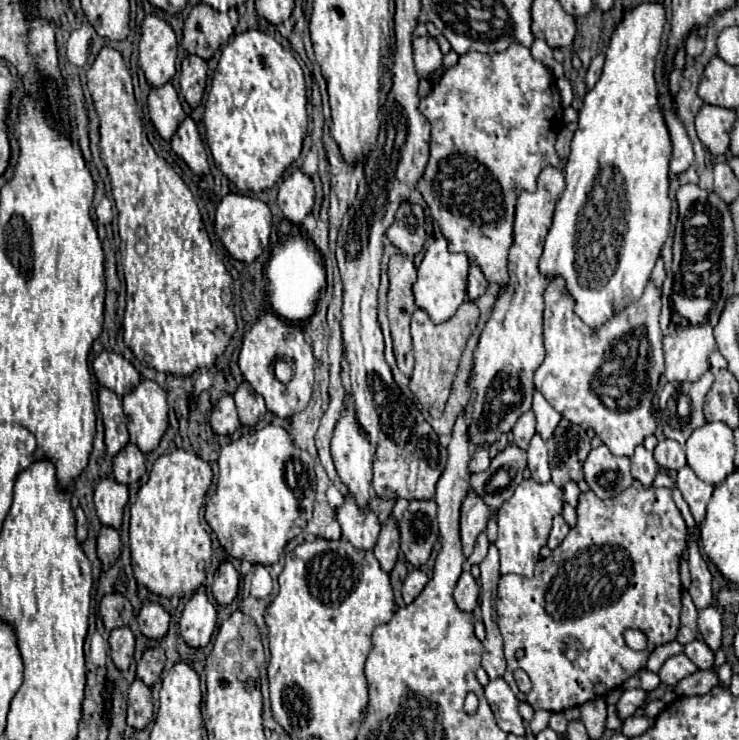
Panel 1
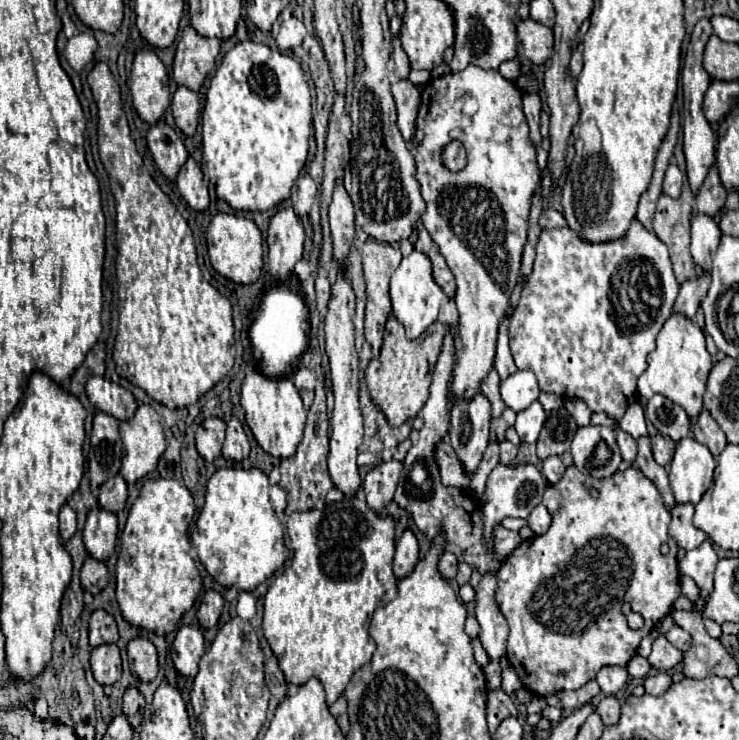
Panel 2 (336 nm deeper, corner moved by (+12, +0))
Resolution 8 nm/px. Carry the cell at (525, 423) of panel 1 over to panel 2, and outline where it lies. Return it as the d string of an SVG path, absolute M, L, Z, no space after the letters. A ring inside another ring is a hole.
M520 370L518 374L508 376L500 384L500 396L508 408L514 412L520 412L528 408L534 400L538 400L540 388L536 382L536 376L530 370Z

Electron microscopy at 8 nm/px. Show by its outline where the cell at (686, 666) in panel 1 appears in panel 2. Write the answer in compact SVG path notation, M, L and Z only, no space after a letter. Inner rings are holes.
M662 636L662 638L656 638L656 642L652 644L652 654L648 656L648 662L660 672L668 672L682 662L682 652Z

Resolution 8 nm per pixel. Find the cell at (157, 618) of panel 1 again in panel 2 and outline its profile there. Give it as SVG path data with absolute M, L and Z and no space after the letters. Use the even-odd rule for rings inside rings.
M136 636L128 642L130 670L144 682L150 682L158 674L158 654L156 646L146 636Z

